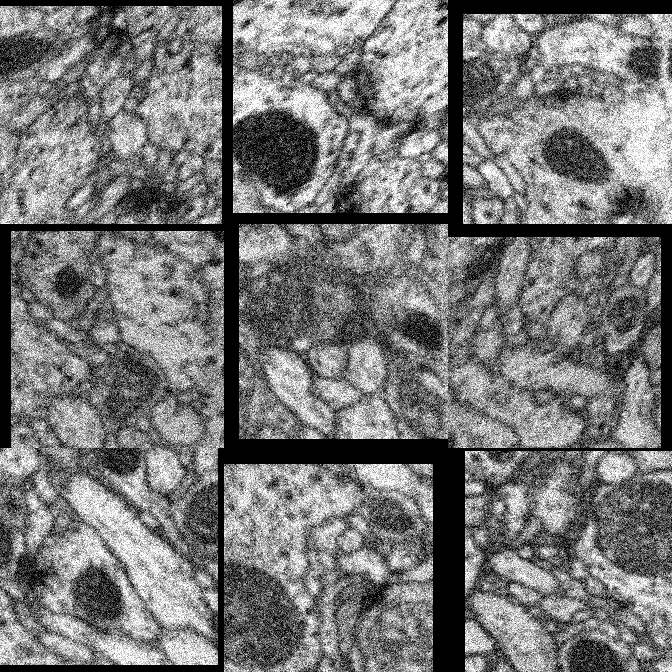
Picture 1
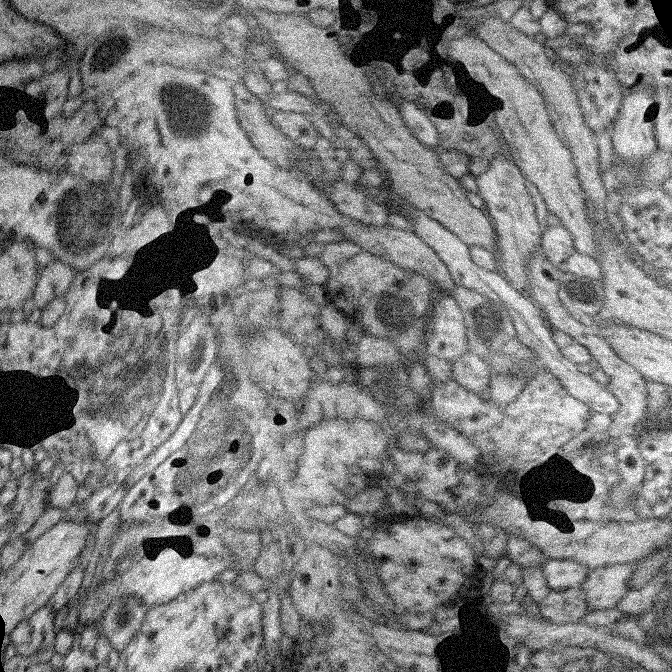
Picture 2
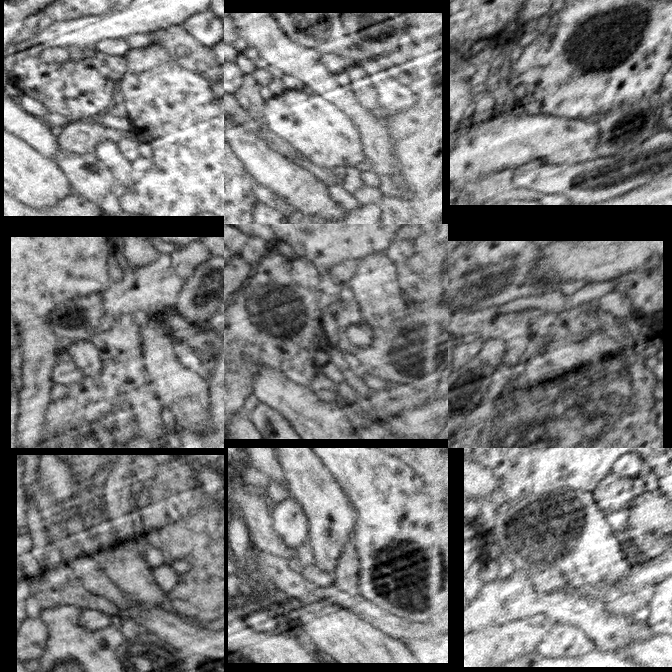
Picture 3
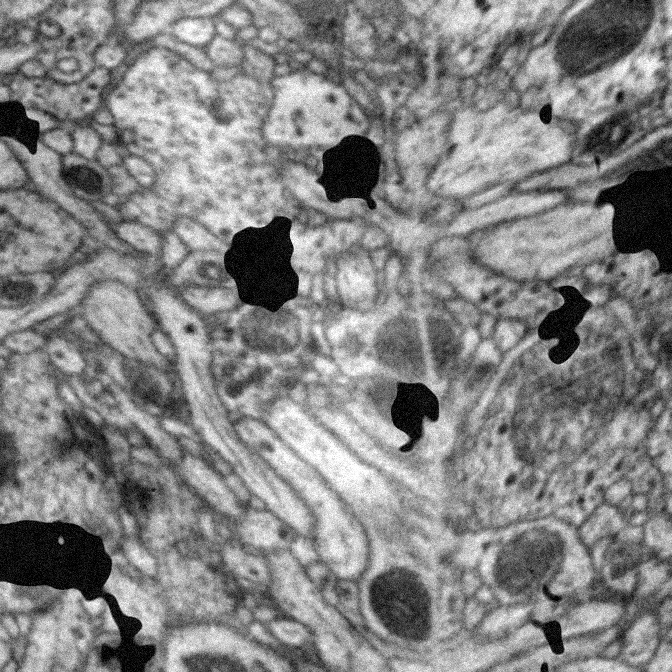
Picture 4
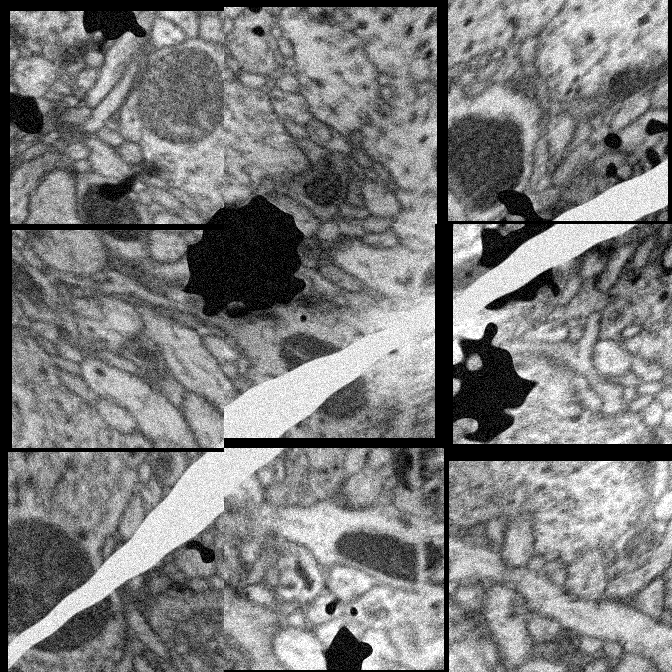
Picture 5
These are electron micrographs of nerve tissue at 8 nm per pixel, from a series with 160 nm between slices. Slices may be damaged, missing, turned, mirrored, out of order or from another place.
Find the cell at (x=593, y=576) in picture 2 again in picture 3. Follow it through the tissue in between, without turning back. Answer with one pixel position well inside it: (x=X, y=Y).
(x=168, y=5)

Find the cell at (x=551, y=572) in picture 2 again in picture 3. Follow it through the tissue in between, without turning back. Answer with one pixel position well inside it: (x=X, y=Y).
(x=206, y=28)

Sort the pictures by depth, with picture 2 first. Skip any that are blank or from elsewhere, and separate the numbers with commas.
2, 3, 4, 5, 1

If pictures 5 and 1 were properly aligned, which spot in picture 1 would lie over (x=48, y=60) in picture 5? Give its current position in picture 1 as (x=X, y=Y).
(x=482, y=496)

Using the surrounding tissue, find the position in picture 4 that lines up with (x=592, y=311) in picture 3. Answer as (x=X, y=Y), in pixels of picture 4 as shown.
(x=605, y=295)

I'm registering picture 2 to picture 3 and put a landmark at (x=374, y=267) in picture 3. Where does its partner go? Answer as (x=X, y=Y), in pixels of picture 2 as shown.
(x=315, y=409)

